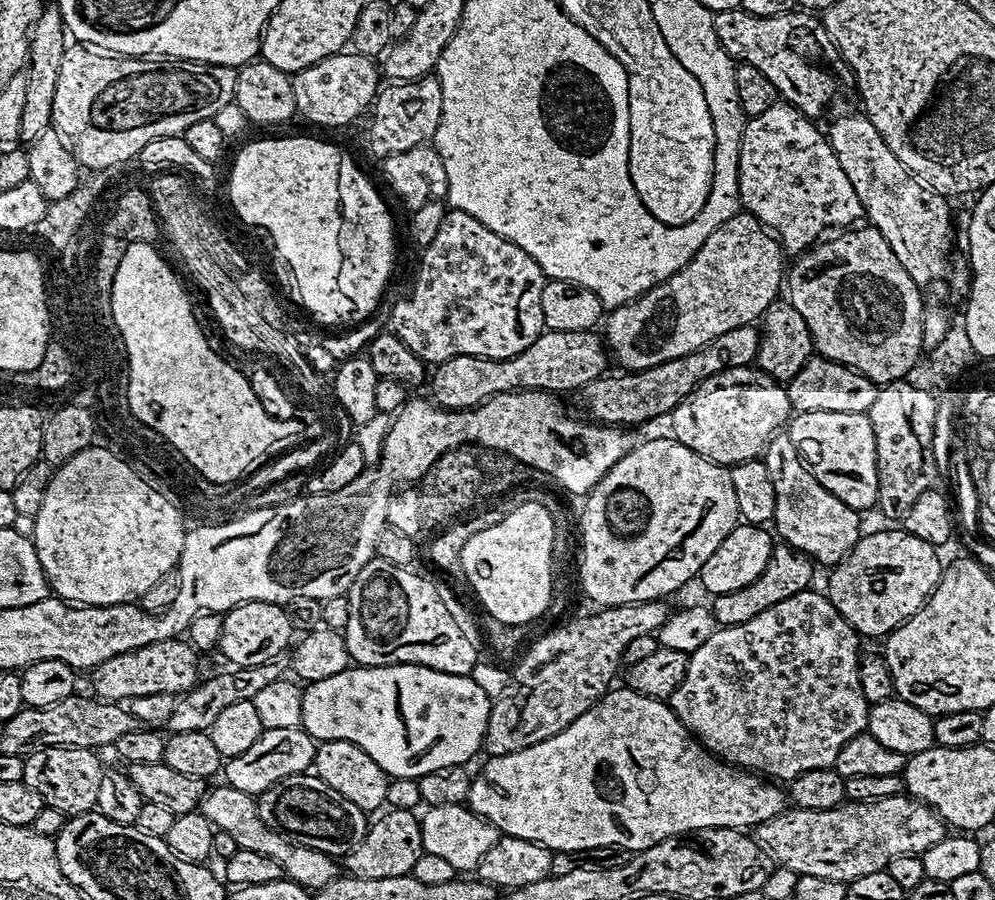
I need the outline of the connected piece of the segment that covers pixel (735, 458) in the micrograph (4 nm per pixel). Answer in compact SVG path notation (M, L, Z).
M755 367L728 368L725 372L706 378L670 414L671 439L694 450L702 459L712 464L731 466L757 459L767 449L769 440L787 425L790 419L788 392L771 376L761 374Z

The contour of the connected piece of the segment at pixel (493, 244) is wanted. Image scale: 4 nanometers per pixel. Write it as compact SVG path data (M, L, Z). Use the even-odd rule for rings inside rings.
M448 210L442 218L434 240L423 249L420 273L417 274L416 289L412 301L404 309L392 312L391 331L418 354L425 365L437 366L454 359L455 356L472 355L482 359L504 360L522 354L542 332L545 331L542 318L542 290L546 283L544 272L514 242L494 234L478 218L465 212Z

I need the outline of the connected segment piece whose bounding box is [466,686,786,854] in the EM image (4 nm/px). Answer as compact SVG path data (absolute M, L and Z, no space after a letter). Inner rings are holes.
M616 686L604 693L604 696L586 714L582 714L566 730L538 742L534 746L526 746L517 752L502 754L501 756L488 756L485 764L481 766L480 773L472 776L472 785L468 791L467 807L495 826L497 833L526 838L560 854L597 848L598 846L618 846L626 848L635 854L662 842L671 836L680 836L684 832L693 832L699 828L739 828L741 830L755 829L758 824L765 824L779 816L786 808L786 792L783 787L761 778L751 770L733 766L715 756L688 731L685 724L676 717L671 703L655 700L649 696L638 694L626 686Z

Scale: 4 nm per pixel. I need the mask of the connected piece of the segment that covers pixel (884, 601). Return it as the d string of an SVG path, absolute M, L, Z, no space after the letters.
M897 530L897 532L872 532L861 535L860 541L848 551L847 556L831 569L828 576L828 588L826 595L830 603L850 622L850 626L861 637L880 636L887 637L888 633L905 620L909 620L936 589L936 583L940 580L942 563L935 547L922 538L914 538L909 532Z

